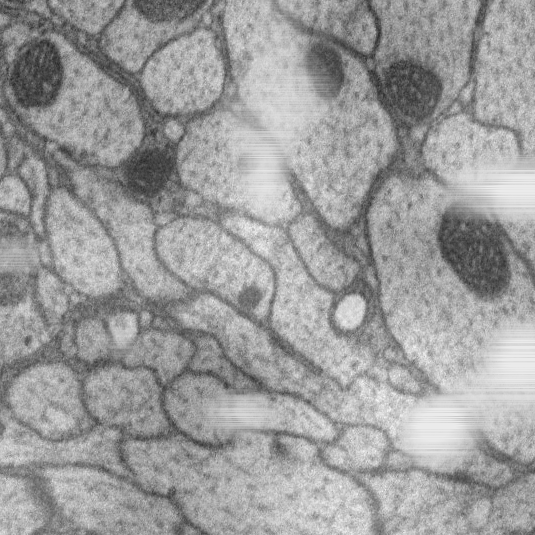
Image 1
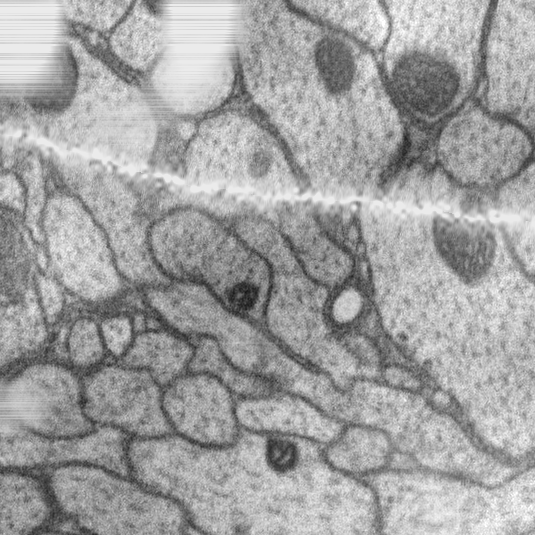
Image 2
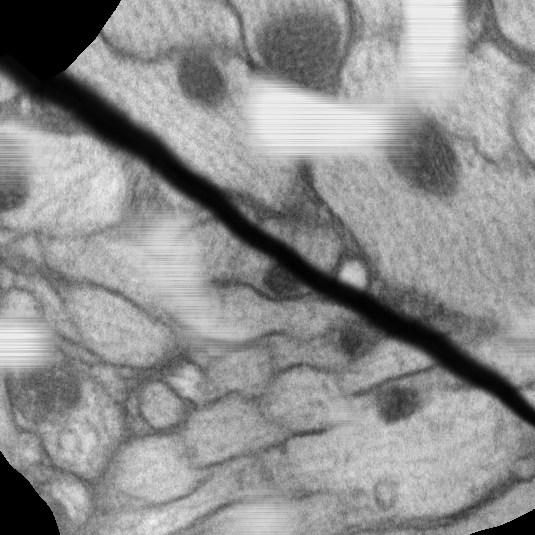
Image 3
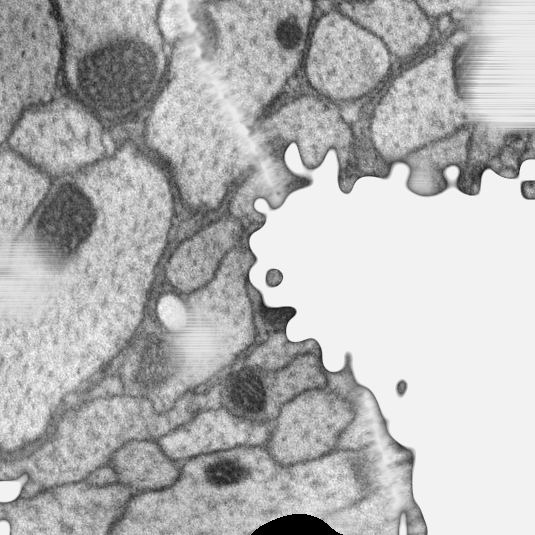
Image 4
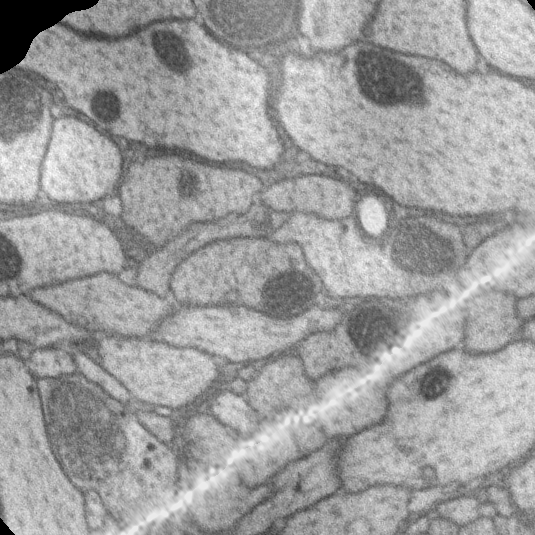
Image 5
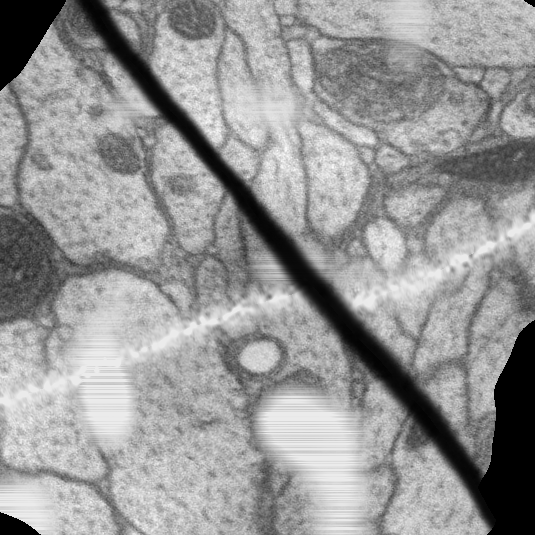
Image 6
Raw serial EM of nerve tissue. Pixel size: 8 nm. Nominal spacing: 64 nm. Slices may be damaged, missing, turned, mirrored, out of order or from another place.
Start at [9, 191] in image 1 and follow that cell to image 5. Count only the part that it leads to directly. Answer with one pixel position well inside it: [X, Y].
[47, 364]

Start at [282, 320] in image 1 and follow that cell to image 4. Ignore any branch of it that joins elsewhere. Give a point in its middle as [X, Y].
[162, 368]

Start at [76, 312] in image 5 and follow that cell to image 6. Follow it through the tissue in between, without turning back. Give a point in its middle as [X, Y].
[241, 99]

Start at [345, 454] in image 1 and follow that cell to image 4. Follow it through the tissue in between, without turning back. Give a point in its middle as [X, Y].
[144, 465]

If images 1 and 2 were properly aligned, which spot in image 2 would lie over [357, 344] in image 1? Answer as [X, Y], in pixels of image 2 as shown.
[348, 343]

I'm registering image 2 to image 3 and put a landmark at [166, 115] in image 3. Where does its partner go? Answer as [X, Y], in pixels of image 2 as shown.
[292, 67]

